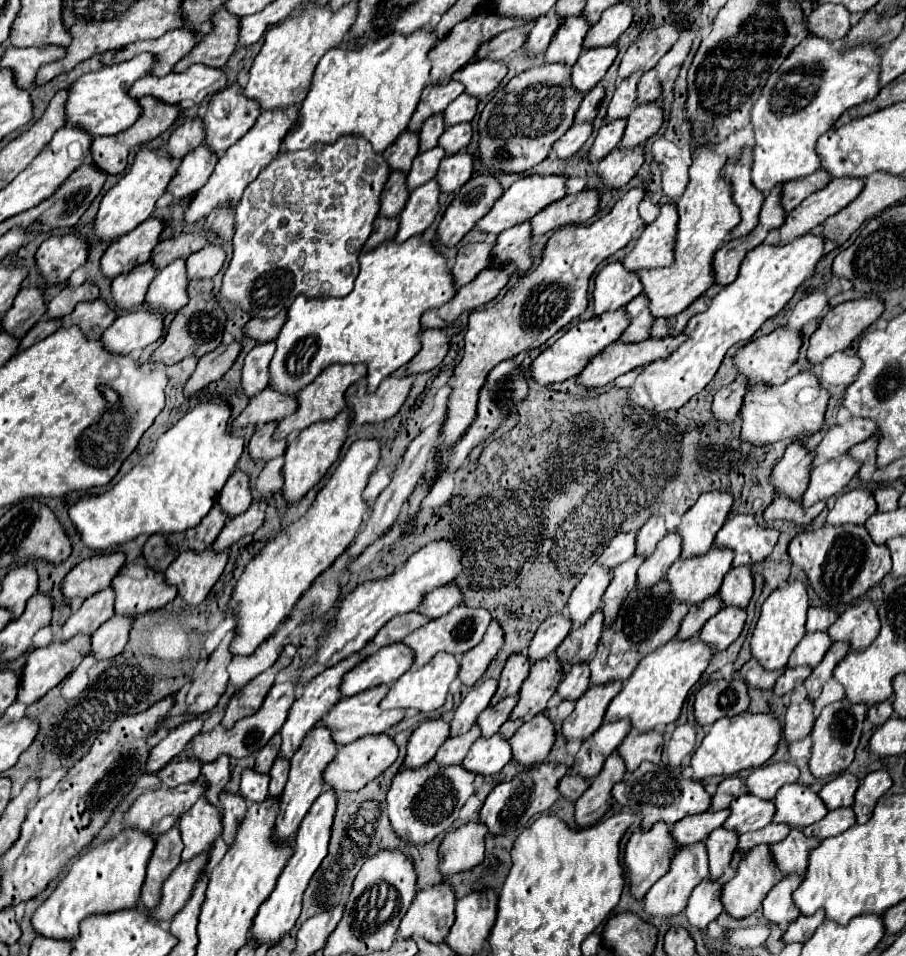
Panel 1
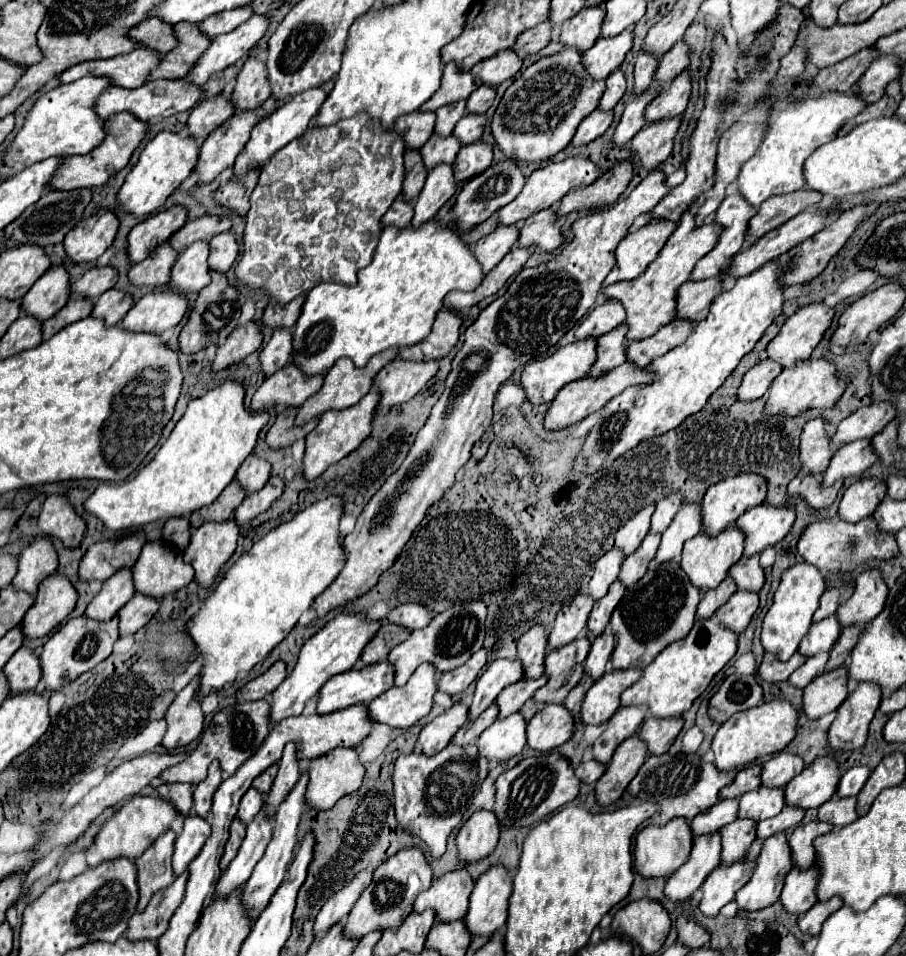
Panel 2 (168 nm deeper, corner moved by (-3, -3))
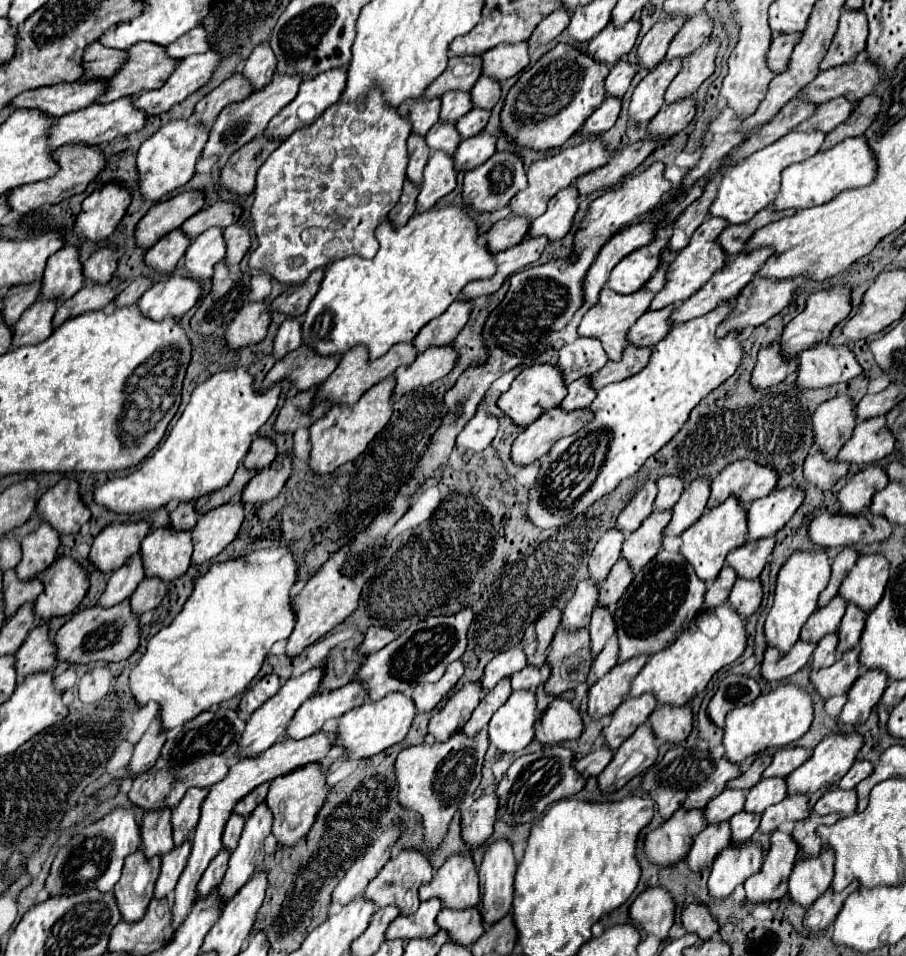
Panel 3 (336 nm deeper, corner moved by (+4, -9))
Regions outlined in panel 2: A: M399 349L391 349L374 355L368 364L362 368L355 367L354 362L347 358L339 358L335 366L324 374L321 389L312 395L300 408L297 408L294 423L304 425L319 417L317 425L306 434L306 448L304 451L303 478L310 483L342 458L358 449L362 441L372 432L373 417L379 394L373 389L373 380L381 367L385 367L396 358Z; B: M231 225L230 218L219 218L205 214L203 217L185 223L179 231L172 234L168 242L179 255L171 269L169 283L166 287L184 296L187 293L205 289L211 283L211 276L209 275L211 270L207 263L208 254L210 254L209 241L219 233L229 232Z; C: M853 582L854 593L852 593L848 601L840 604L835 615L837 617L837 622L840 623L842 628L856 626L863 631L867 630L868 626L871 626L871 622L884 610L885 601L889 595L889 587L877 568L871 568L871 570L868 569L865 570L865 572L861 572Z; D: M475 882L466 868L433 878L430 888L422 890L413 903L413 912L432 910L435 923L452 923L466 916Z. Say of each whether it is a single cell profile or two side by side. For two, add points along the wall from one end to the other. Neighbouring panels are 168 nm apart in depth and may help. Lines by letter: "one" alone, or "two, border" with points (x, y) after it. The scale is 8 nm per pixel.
A: two, border (372, 389), (355, 403), (345, 408), (326, 410), (318, 416)
B: two, border (208, 242), (196, 240), (179, 253)
C: one
D: one

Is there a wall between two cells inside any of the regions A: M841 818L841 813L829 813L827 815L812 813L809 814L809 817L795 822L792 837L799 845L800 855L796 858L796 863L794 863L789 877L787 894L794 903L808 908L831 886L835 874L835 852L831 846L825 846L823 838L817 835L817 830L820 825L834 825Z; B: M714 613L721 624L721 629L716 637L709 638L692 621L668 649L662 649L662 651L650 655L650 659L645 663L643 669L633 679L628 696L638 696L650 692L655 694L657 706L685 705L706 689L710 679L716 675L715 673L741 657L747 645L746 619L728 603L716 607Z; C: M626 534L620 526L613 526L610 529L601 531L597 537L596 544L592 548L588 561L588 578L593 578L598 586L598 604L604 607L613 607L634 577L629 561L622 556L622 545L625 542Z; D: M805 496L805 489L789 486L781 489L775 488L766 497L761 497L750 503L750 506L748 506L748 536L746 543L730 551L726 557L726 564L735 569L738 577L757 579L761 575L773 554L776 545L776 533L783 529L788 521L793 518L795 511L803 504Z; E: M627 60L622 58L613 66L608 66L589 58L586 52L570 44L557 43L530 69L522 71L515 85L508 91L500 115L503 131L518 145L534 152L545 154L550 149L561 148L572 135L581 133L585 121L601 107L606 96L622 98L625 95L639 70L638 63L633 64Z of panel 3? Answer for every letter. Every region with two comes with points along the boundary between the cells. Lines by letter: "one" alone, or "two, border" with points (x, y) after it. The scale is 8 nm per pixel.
A: two, border (825, 846), (814, 856), (800, 855)
B: one
C: two, border (621, 555), (609, 571), (598, 586)
D: two, border (774, 536), (764, 536), (746, 542)
E: two, border (610, 66), (603, 85), (606, 95)

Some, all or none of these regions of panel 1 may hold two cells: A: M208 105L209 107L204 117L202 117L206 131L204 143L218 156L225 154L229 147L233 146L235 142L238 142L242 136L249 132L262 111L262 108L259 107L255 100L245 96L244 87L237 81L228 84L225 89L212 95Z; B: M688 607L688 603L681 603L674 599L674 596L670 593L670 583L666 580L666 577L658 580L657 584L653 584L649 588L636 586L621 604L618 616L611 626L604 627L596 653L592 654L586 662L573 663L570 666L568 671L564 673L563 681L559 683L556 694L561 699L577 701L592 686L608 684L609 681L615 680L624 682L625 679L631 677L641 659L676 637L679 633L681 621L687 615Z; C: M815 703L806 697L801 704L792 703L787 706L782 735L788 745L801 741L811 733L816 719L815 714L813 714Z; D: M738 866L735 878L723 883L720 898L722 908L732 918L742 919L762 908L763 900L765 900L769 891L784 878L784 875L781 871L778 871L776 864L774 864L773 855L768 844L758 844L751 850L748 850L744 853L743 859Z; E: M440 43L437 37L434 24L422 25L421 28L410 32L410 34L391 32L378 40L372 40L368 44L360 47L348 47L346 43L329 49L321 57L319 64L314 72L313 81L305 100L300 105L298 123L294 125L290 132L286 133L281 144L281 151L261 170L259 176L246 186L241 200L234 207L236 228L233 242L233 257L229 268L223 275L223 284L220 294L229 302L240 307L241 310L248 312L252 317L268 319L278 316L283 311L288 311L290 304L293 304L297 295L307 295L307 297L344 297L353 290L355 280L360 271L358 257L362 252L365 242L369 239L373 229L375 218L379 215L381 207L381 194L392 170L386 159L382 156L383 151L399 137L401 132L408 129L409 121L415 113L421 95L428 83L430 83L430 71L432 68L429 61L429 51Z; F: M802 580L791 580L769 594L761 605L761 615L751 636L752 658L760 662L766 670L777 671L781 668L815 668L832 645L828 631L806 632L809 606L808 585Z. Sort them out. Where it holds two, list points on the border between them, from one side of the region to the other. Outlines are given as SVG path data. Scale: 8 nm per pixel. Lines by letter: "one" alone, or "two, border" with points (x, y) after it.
A: one
B: two, border (593, 654), (588, 663), (589, 680), (592, 685)
C: one
D: one
E: two, border (281, 150), (294, 151), (319, 142), (333, 142), (343, 134), (357, 134), (381, 153)
F: two, border (806, 632), (794, 646), (786, 666)

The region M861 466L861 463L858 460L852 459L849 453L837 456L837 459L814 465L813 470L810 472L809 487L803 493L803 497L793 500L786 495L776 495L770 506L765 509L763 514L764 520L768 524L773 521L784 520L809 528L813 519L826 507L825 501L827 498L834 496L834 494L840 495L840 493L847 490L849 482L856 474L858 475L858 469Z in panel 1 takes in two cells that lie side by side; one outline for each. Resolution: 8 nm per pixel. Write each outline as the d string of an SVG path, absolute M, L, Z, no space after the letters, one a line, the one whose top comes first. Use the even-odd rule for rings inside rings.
M849 453L837 456L837 459L814 465L810 472L809 487L802 497L802 507L826 501L827 498L840 495L847 490L848 484L861 468L858 460L852 459Z
M776 495L770 506L765 509L763 514L766 523L773 521L788 521L798 526L809 528L813 519L826 507L825 501L816 502L809 508L802 507L802 498L793 500L786 495Z

